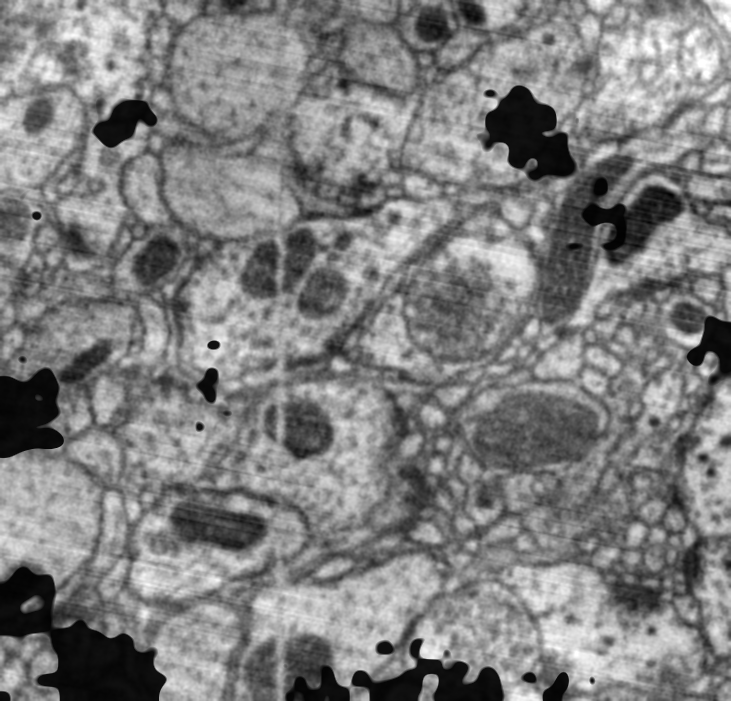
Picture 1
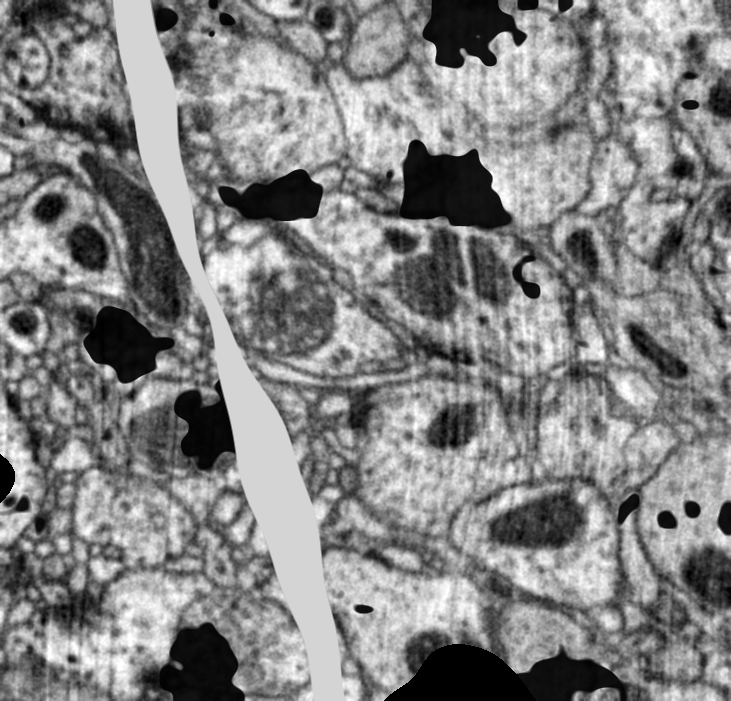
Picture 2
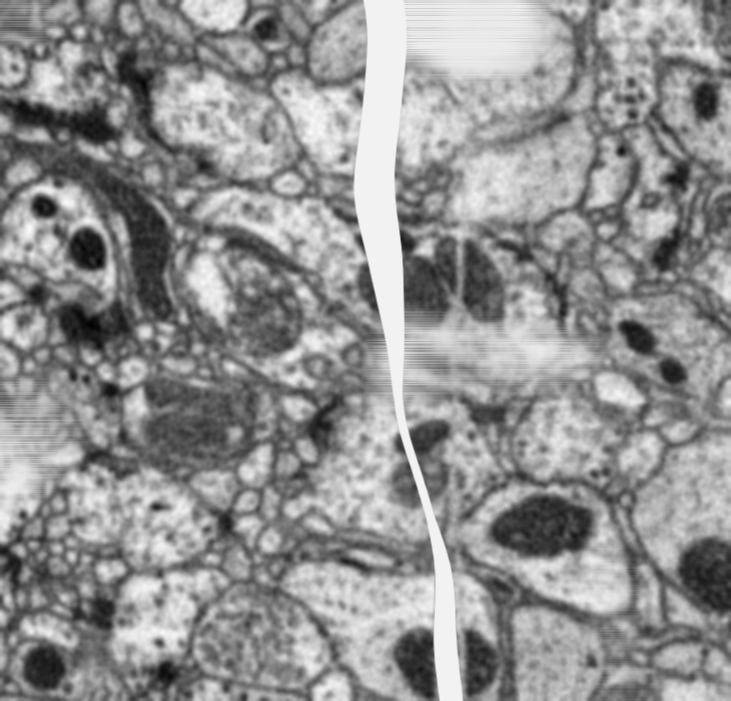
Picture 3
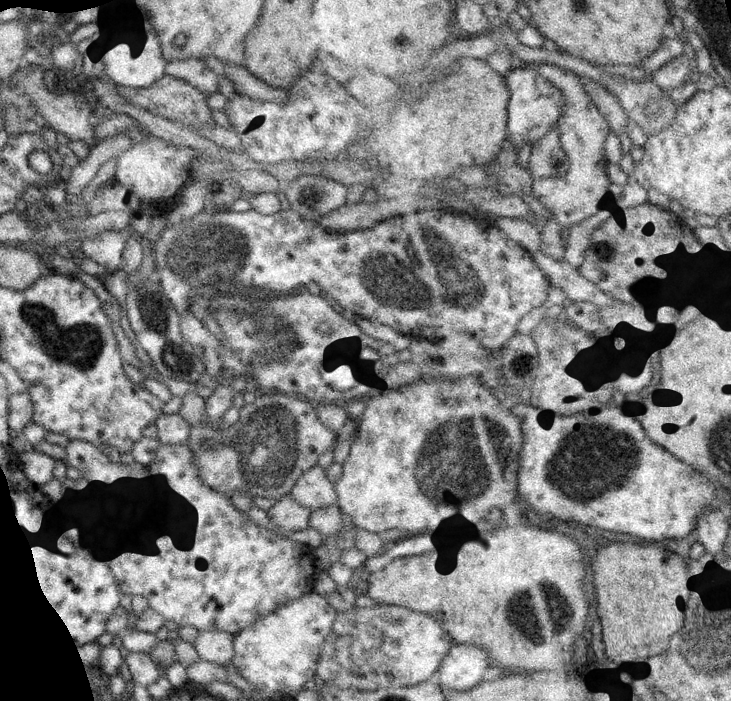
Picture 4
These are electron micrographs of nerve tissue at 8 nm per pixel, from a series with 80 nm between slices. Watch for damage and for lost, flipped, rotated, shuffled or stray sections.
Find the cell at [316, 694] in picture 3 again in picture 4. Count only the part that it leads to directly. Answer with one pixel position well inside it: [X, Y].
[462, 669]

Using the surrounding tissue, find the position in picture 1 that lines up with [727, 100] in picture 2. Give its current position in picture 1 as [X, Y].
[37, 109]

